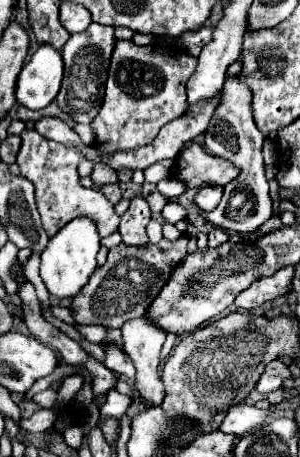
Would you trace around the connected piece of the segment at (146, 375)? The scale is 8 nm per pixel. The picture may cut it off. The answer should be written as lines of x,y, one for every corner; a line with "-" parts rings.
145,318
129,320
121,328
123,350
135,364
135,390
151,406
161,406
165,398
165,386
159,376
159,352
165,342
165,332

